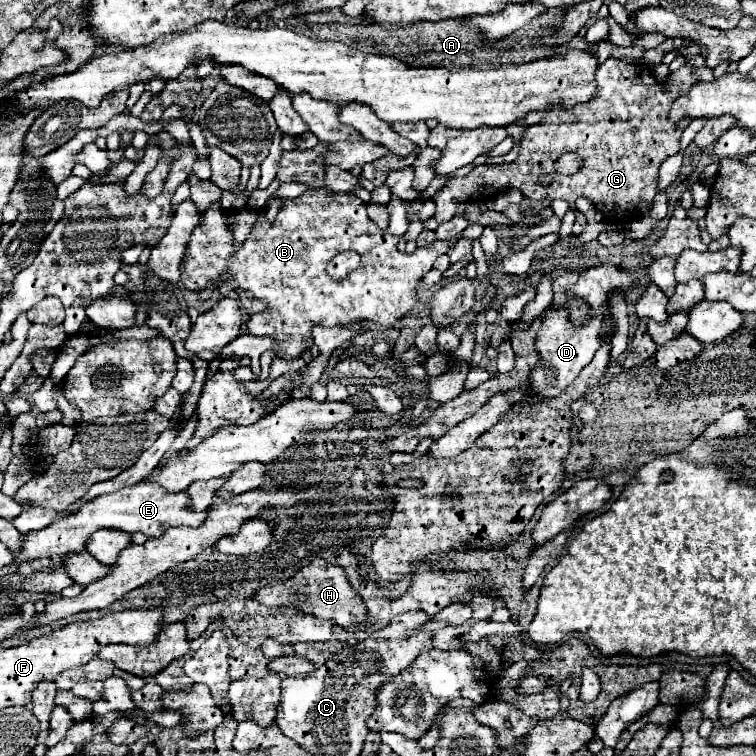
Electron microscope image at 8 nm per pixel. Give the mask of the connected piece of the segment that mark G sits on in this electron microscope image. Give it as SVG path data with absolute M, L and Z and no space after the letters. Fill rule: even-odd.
M622 59L604 61L596 71L598 89L592 103L580 103L570 109L554 107L542 123L528 127L528 133L520 143L520 153L516 161L502 165L478 165L468 175L452 177L436 193L434 201L438 209L436 215L424 223L424 229L436 229L442 221L446 221L448 203L496 195L508 187L520 189L524 197L532 201L568 201L568 195L584 195L610 221L632 217L630 209L640 199L654 199L658 191L658 169L664 159L680 151L680 135L690 123L680 121L676 125L670 125L668 111L670 105L680 95L686 95L698 79L692 77L692 67L688 65L670 73L670 79L672 83L670 87L666 87L666 83L654 83L652 73L644 65L626 63ZM568 151L584 157L584 169L572 177L554 173L554 161ZM542 175L552 175L554 181L544 187L538 183L538 177Z

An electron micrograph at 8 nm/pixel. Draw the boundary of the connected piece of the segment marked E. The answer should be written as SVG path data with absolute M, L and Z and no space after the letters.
M138 483L132 487L122 487L114 493L108 495L100 495L92 501L86 501L80 505L80 509L56 517L48 527L38 529L38 531L28 531L22 533L22 547L20 551L12 551L14 555L14 565L22 565L34 559L42 559L42 557L64 557L66 553L72 551L82 551L86 545L86 539L100 527L110 527L110 529L120 529L126 533L134 533L140 531L146 537L160 537L164 533L166 527L178 527L178 525L192 525L198 527L204 519L206 513L188 513L186 511L188 505L188 497L186 493L172 493L166 491L162 485L158 483Z

